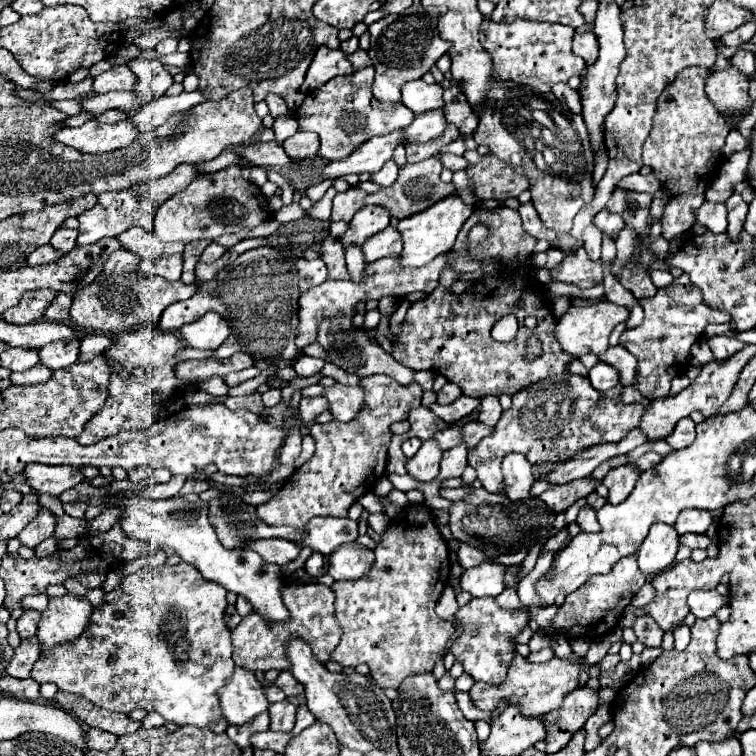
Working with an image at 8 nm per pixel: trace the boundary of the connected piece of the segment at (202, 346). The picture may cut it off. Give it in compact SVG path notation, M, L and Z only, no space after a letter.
M207 312L199 320L185 324L181 328L181 336L187 346L199 350L217 350L225 338L231 334L231 326L217 312Z

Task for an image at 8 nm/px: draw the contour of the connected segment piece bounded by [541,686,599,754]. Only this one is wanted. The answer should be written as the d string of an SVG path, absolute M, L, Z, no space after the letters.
M589 686L577 688L577 692L569 692L565 696L563 706L555 708L553 712L545 712L541 720L545 720L545 752L559 752L571 740L571 736L581 730L587 718L597 710L599 696L597 690Z

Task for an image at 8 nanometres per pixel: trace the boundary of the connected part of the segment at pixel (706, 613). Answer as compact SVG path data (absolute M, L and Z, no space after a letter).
M695 590L695 592L689 594L687 602L689 602L691 612L697 618L711 618L711 616L715 616L715 612L721 606L729 604L729 598L723 596L723 594L719 594L717 590L701 590L701 592Z

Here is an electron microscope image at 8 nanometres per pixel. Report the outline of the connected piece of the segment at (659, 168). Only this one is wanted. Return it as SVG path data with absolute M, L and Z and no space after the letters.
M685 68L677 74L677 80L665 88L661 100L657 102L657 112L653 118L653 128L643 144L643 164L655 170L655 176L669 188L671 200L663 212L663 238L673 240L685 234L693 224L693 210L705 202L705 176L713 172L717 156L729 134L729 126L719 116L717 108L705 94L707 68Z

